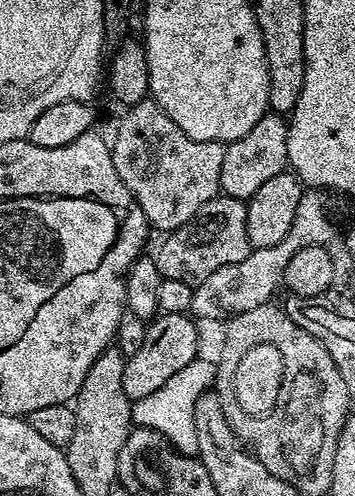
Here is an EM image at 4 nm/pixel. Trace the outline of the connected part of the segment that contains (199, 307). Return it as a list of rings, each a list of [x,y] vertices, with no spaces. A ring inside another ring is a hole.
[[[318,188],[307,189],[299,198],[298,209],[290,232],[279,244],[270,248],[254,248],[246,260],[238,260],[238,264],[226,264],[206,276],[194,287],[192,292],[191,313],[199,318],[218,318],[227,320],[242,312],[250,312],[250,308],[267,306],[273,301],[272,293],[281,289],[284,273],[290,265],[291,257],[302,248],[328,246],[336,234],[336,228],[330,218],[325,193]]]

